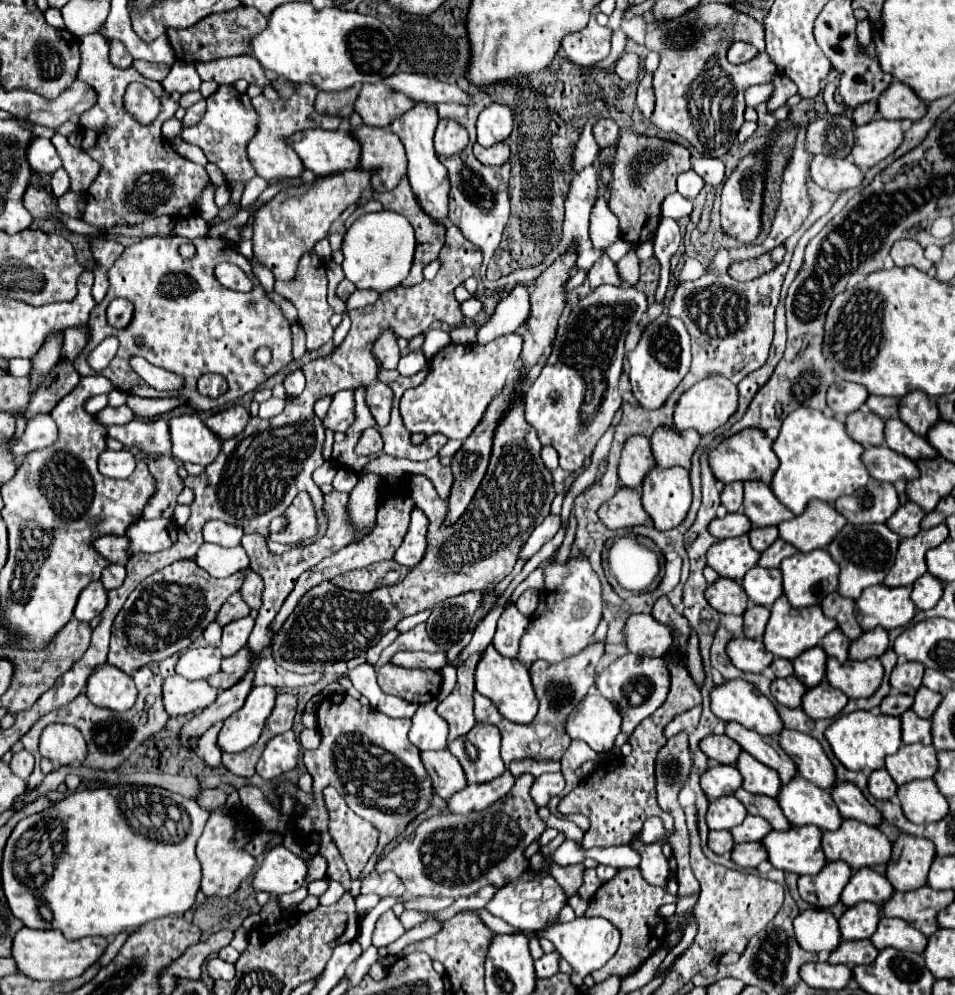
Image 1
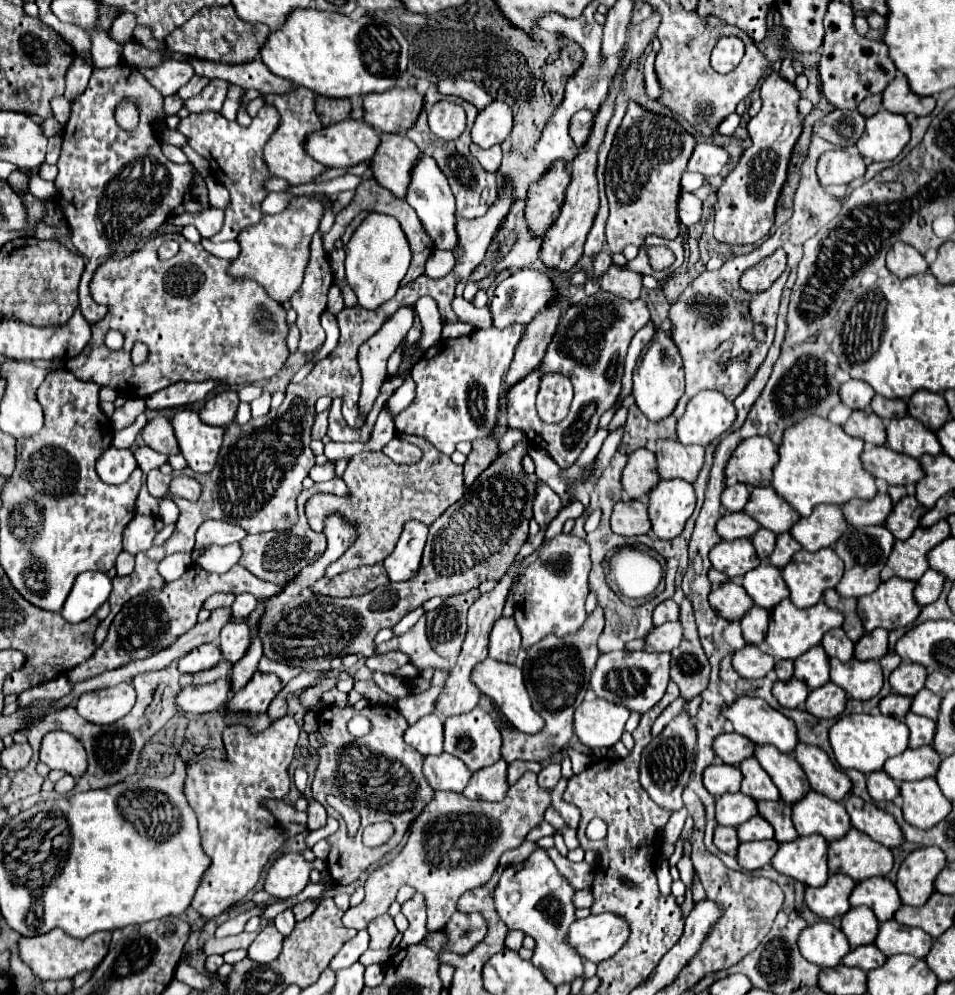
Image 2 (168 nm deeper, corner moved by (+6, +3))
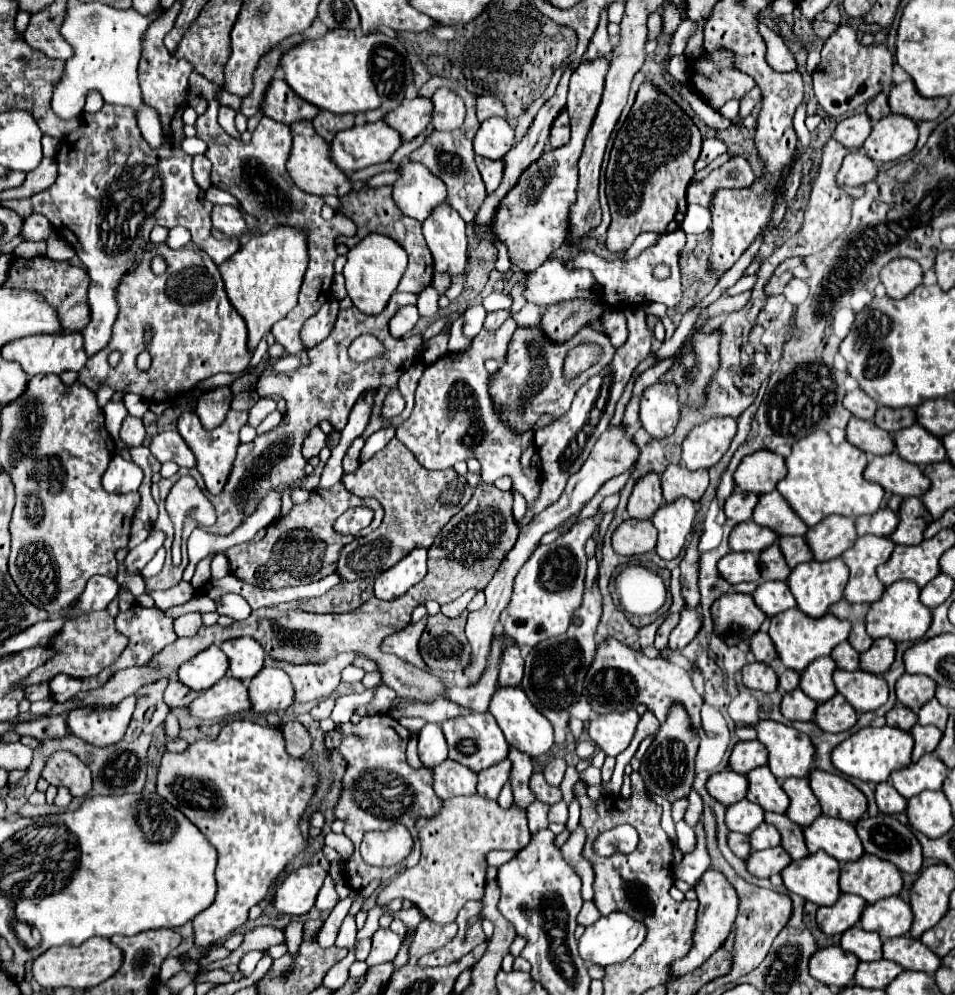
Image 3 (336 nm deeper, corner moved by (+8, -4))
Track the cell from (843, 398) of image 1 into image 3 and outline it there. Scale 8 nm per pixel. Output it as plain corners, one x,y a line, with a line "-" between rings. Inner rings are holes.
861,389
849,391
845,395
845,399
843,399
843,405
855,417
861,417
861,419
867,419
867,421
871,421
873,415
875,415
875,403
873,403
873,399
865,391
861,391

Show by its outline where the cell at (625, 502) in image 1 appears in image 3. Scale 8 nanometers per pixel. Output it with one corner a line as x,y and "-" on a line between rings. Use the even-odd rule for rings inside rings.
627,519
611,535
611,545
619,555
639,555
655,549
657,529
651,521

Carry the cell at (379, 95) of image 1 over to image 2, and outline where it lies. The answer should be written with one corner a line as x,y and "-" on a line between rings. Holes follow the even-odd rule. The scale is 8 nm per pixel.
391,88
379,96
363,96
363,108
363,120
375,130
399,134
415,126
423,110
423,96
415,88

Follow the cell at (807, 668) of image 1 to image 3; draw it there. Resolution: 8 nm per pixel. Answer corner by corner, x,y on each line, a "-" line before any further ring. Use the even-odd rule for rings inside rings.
831,657
817,659
817,663
809,663
809,667
805,667
805,671
801,671
801,683
799,683
801,691
817,703
831,699
837,693
833,679
831,679
835,667
837,665

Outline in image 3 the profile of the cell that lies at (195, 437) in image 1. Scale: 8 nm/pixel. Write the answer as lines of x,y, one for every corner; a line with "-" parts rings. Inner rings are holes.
231,409
231,415
227,415
225,423
217,429
211,429
211,431
201,425
199,417
193,411
183,411
179,421
177,421
177,431
185,439
189,449
193,451
193,455
197,459
197,471
201,473
201,477
207,485
207,491
213,493
213,495
221,493
221,489
227,481
231,463
235,459
235,451
237,451
237,445
239,445
239,429
245,423
247,423
247,411
233,411
233,409

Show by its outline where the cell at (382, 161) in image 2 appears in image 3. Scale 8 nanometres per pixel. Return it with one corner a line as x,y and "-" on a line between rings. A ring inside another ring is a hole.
407,161
401,165
399,179
393,183
393,201
403,215
423,221
429,211
435,205
445,203
445,199
445,183
423,163

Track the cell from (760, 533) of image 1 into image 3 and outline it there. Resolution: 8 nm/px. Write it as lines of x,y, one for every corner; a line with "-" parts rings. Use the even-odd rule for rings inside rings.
773,543
771,547
765,547
765,551
761,551
759,567
761,567
761,579
763,581
771,581
771,579
785,581
791,573
777,543

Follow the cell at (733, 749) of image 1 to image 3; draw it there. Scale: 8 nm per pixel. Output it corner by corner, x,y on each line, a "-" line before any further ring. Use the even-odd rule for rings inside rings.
739,741
729,757
729,767
743,775
765,763
767,763
767,751
759,741

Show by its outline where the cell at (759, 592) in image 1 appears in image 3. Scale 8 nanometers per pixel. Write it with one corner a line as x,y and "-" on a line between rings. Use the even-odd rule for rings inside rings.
765,581
759,583
757,589
753,591
753,599
757,603
757,607
767,615
779,615
787,609
793,609
797,603
787,587
785,581

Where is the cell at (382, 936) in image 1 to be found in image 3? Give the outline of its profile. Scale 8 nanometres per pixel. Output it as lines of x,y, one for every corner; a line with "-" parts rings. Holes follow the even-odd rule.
377,929
373,935
371,953
369,953
365,963
367,965
379,965
379,963
395,959
401,943
403,943
403,939
397,933
393,933
391,929

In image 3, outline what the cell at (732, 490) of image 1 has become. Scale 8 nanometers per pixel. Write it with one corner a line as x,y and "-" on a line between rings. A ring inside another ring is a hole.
735,489
733,495
725,501
723,509
725,509
725,515
733,523
743,523
743,521
751,519
751,513
753,513
755,505
757,505
757,495
741,491
741,489

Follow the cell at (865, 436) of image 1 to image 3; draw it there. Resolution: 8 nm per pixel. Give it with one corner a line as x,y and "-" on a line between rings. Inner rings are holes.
851,417
847,423
847,441
871,455
887,455
895,449
889,431
877,427
873,421

